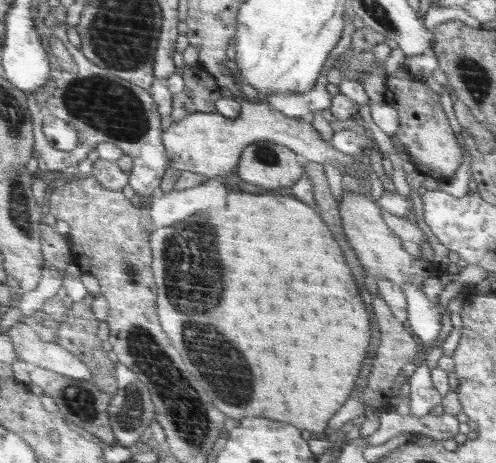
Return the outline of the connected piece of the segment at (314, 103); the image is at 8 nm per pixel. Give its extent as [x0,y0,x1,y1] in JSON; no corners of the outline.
[263,35,351,118]

